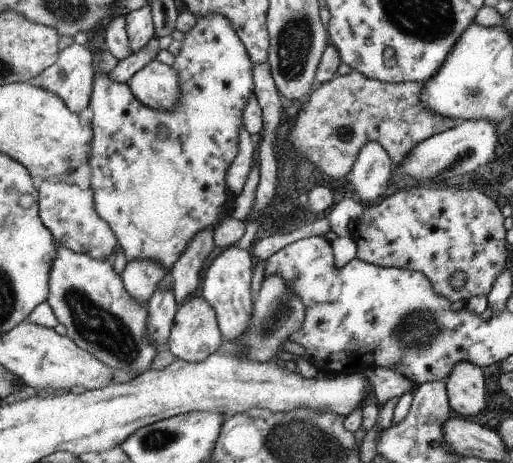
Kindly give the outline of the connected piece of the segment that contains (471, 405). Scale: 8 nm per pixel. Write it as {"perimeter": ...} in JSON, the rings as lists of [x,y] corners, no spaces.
{"perimeter":[[[457,362],[445,378],[445,389],[454,415],[476,416],[486,406],[486,380],[481,366]]]}

